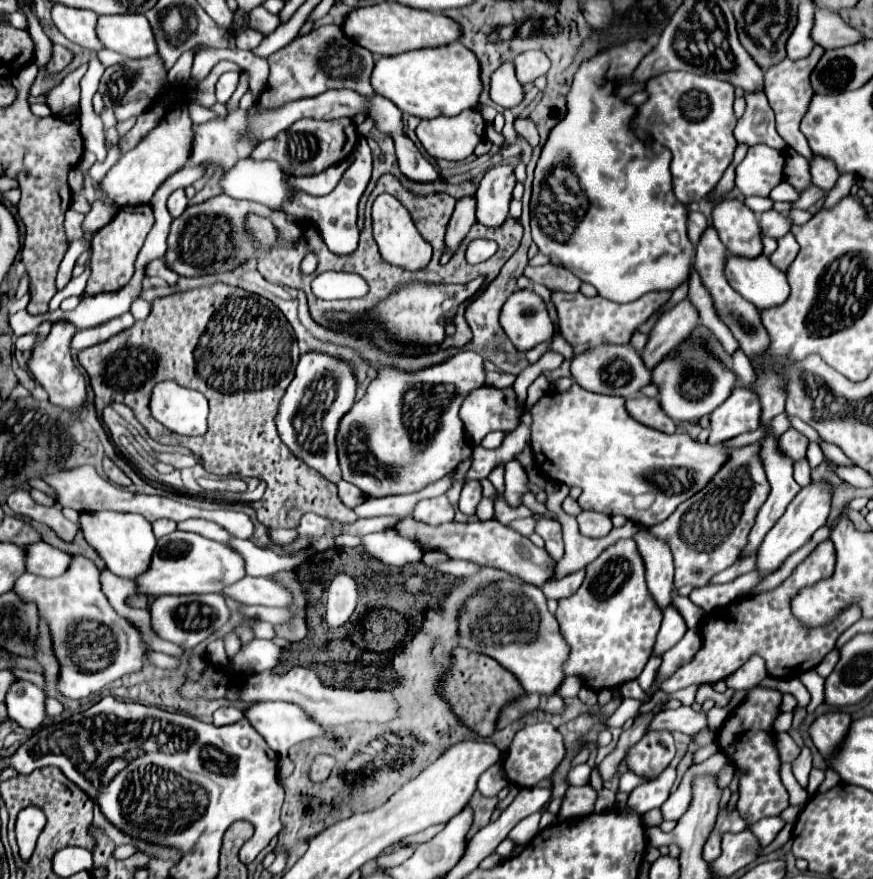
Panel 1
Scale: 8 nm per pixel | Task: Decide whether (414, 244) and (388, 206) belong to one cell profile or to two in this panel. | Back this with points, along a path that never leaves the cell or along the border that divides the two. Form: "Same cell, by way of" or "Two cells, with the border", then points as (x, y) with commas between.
Same cell, by way of (398, 225)

